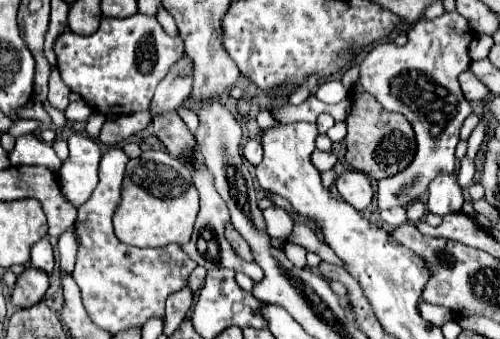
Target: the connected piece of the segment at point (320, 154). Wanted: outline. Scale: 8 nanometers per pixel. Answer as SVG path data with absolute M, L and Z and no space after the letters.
M314 149L314 153L312 153L312 163L314 163L314 167L322 173L322 171L328 171L328 169L332 169L334 165L336 165L336 155L334 153L326 153L326 151L320 151L320 149Z

